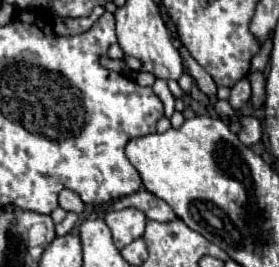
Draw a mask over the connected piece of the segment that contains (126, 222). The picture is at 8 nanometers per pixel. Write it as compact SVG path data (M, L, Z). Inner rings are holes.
M133 208L111 212L105 216L105 222L111 228L113 240L119 248L125 248L135 238L143 236L145 226L147 226L145 214L141 214L141 210L133 210Z

